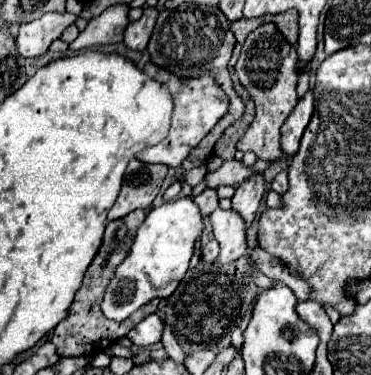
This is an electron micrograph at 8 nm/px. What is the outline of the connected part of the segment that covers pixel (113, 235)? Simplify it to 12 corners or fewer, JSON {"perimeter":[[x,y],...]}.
{"perimeter":[[134,210],[106,226],[84,282],[54,328],[60,358],[94,356],[124,338],[150,300],[128,320],[100,312],[116,266],[146,218]]}

